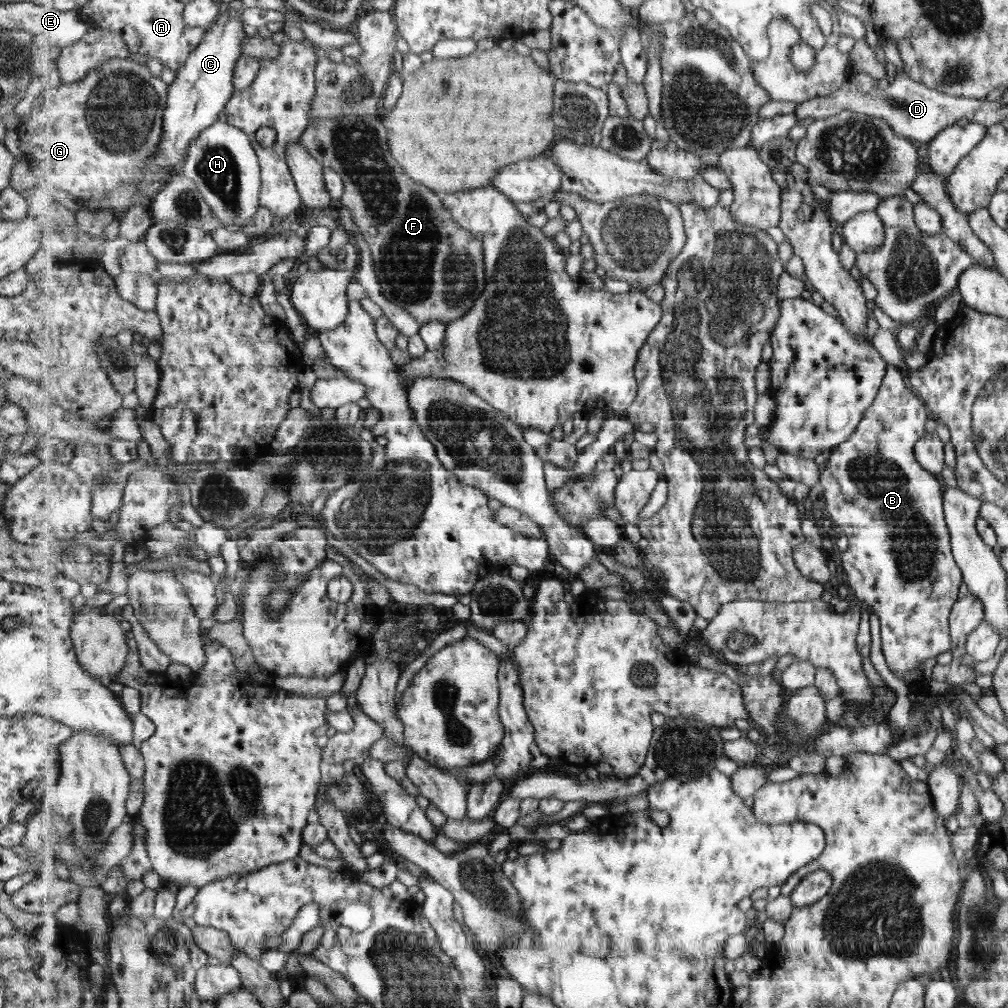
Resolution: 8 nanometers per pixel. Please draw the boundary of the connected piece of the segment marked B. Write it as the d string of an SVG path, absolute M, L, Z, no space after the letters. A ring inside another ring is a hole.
M891 361L887 367L885 378L877 398L874 403L867 409L866 415L859 423L859 428L855 429L854 434L847 442L843 442L838 447L835 447L830 454L828 454L826 464L822 467L820 474L820 484L824 490L826 510L833 521L834 526L841 528L845 535L848 537L848 548L845 552L841 553L842 569L846 573L848 586L853 589L854 595L857 600L866 602L866 606L870 611L874 612L880 621L880 634L881 634L881 650L884 655L887 668L894 677L903 681L904 678L914 680L915 674L911 674L911 670L916 670L923 660L934 658L937 654L945 652L949 646L949 616L951 607L957 600L957 588L961 586L961 574L959 574L959 567L954 560L953 553L950 551L950 534L949 529L946 527L945 513L942 511L941 486L939 482L933 478L933 473L929 474L926 469L921 468L915 460L915 442L925 434L925 420L928 416L925 414L925 406L919 402L919 398L915 398L911 394L912 390L907 390L903 376L897 370L897 363Z

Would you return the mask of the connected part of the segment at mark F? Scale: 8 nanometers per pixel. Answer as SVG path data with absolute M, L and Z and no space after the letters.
M353 112L353 114L339 115L337 117L315 119L315 121L310 122L300 140L301 145L303 145L313 157L317 158L324 167L335 168L346 182L346 192L343 194L343 197L340 198L341 207L350 209L355 224L357 224L360 232L363 234L364 240L368 243L374 259L374 270L377 281L379 285L381 285L381 288L383 288L383 294L385 294L391 302L399 304L401 308L405 308L407 312L411 312L421 324L430 323L432 320L449 323L462 319L463 316L467 315L467 312L474 307L479 296L485 292L485 287L487 286L486 257L483 252L483 242L478 240L469 230L466 230L454 220L451 212L444 205L442 196L424 184L419 184L409 173L405 172L405 169L401 167L399 161L394 157L394 153L391 152L389 129L387 129L381 115Z

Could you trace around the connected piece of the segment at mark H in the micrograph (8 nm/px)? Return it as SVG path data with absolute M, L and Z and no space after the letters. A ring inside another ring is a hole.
M221 120L191 143L187 160L179 171L197 184L204 200L223 225L247 228L260 207L262 178L258 154L244 130Z

